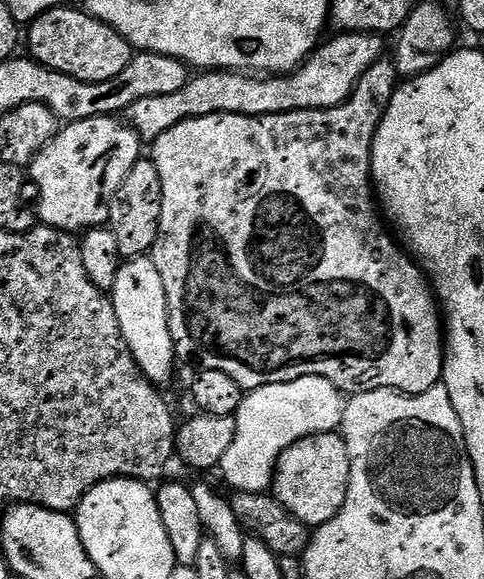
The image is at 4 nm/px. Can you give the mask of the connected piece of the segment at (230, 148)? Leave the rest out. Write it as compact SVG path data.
M386 56L363 72L359 82L355 84L353 95L347 101L333 108L296 110L267 116L199 116L183 120L183 124L175 124L175 128L167 128L163 136L153 141L151 157L159 172L161 219L151 257L155 268L159 268L159 276L163 279L163 288L167 292L173 352L178 359L190 358L191 361L198 362L196 365L203 370L227 372L227 376L231 376L231 380L235 380L235 384L239 384L245 392L267 384L299 380L303 376L319 376L323 380L331 380L337 390L349 396L368 390L422 394L438 386L445 373L443 314L430 279L387 229L375 205L375 191L371 185L373 137L398 85L397 63L392 57Z

